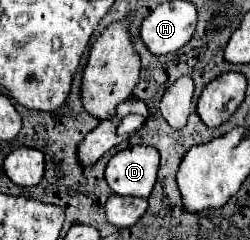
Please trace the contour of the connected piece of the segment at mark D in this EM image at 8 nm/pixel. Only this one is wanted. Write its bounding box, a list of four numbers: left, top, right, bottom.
[105,146,159,198]

